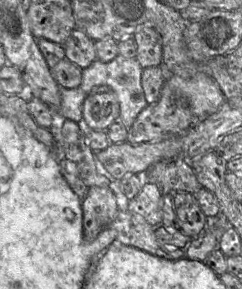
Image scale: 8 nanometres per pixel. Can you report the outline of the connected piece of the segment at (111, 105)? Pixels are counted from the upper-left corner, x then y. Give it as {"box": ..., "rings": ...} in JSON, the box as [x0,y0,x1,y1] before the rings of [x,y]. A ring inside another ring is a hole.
{"box":[83,90,120,131],"rings":[[[111,90],[104,94],[90,94],[83,103],[83,120],[91,130],[106,131],[120,115],[120,105]]]}

